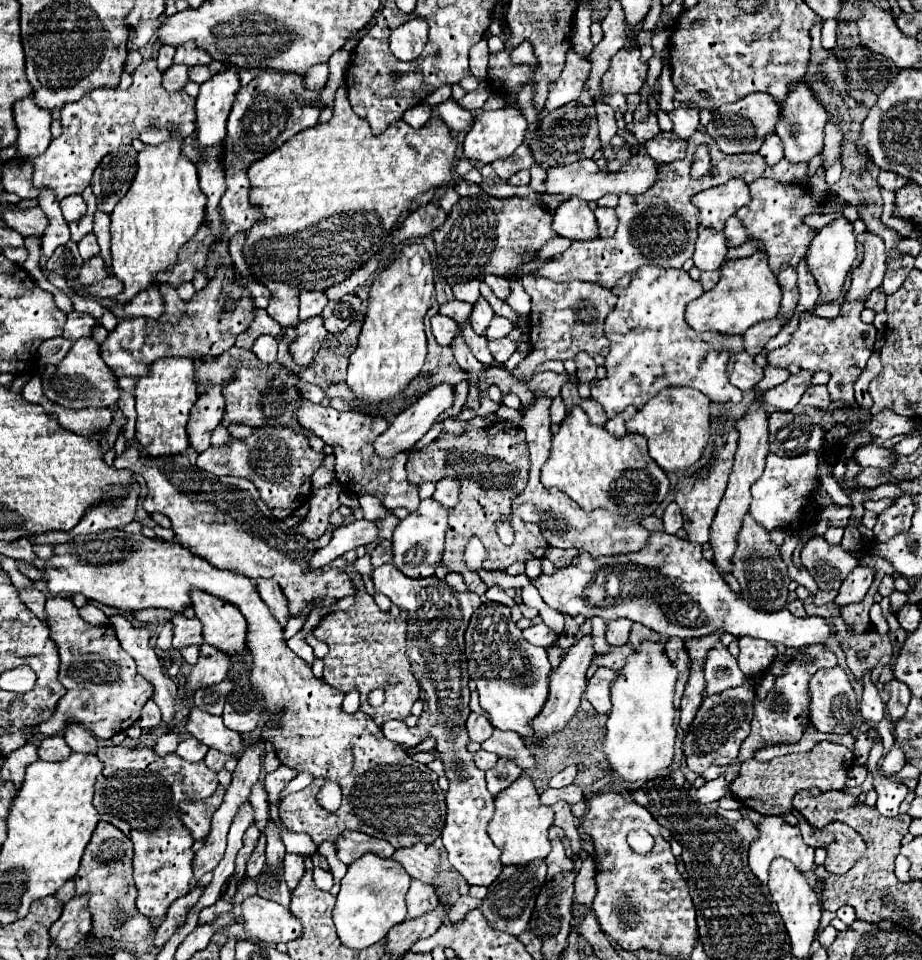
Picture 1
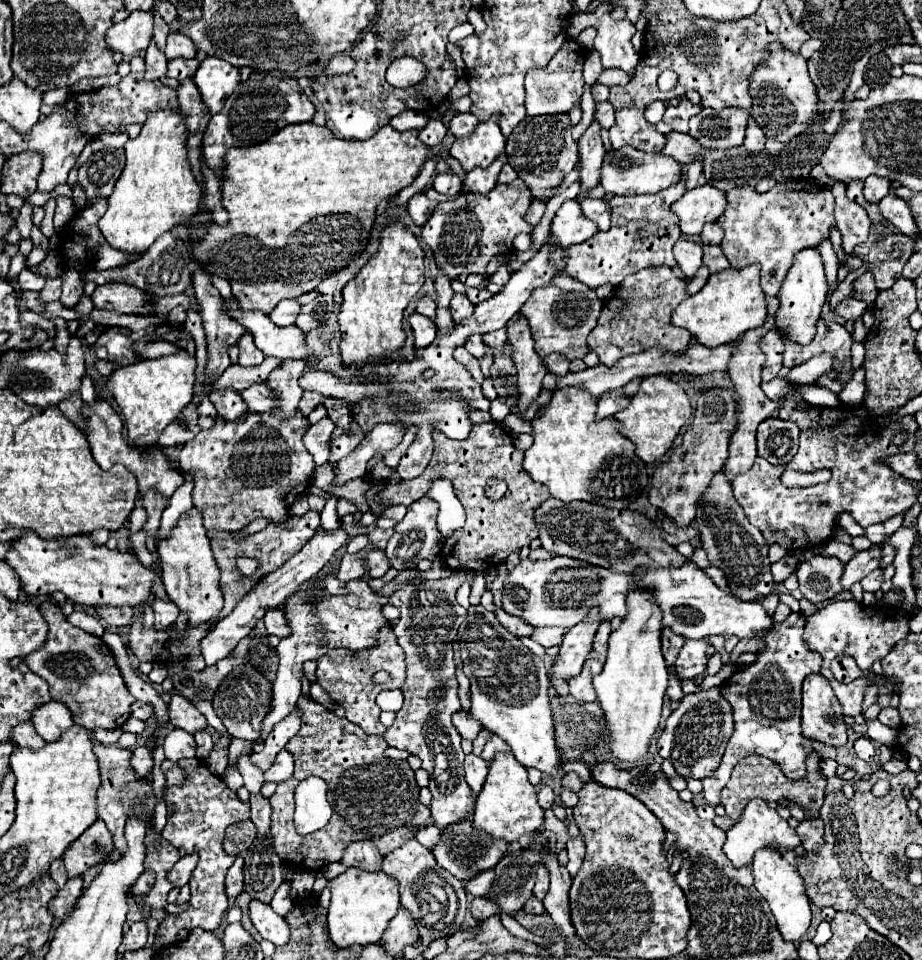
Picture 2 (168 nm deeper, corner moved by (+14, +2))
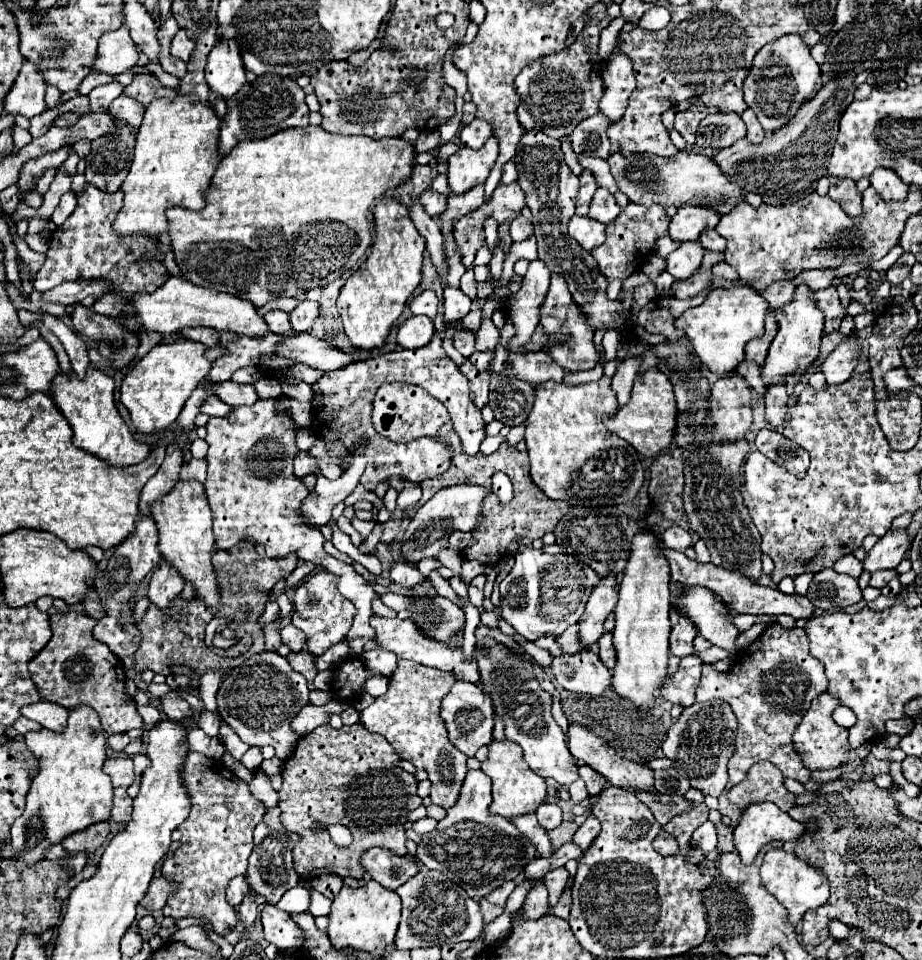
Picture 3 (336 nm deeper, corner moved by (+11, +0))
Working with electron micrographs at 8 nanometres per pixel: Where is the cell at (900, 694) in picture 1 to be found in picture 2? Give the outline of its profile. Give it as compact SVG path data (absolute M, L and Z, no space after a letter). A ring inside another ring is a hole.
M894 707L882 709L880 715L878 715L878 719L880 719L884 725L888 725L888 727L898 727L898 725L900 725L900 717L898 717L898 711L896 711Z

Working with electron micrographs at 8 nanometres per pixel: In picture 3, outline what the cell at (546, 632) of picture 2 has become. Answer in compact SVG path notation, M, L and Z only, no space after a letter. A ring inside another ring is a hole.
M577 625L569 627L563 635L559 635L557 643L563 647L565 653L577 653L577 651L585 649L585 645L579 641L579 627Z

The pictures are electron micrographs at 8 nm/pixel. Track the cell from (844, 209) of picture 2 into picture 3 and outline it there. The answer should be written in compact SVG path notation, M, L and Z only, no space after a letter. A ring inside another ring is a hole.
M829 175L829 183L831 183L829 197L835 199L847 215L853 215L853 217L861 215L861 211L863 211L861 193L857 191L855 183L851 179L841 179L841 177L833 177L833 175Z

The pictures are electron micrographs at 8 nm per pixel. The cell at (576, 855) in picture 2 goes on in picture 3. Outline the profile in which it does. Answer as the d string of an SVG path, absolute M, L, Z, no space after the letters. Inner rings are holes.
M589 815L587 817L587 821L577 829L577 833L573 835L573 841L579 845L579 847L589 847L591 843L593 843L593 839L599 835L599 831L601 831L601 823L599 823L599 819L597 817L593 817L593 815Z

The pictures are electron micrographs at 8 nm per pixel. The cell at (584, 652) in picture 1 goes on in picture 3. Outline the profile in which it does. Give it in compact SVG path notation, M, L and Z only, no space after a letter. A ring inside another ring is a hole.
M611 573L603 577L597 583L597 587L593 587L585 613L579 619L579 627L581 627L579 635L585 645L595 645L595 641L603 635L603 621L615 609L617 599L619 599L617 581L615 581L615 575Z

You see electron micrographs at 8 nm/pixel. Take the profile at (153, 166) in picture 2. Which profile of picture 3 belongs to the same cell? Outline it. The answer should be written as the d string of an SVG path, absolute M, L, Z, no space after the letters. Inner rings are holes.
M177 95L175 99L155 99L147 109L137 133L135 157L131 171L121 185L125 205L113 223L119 235L147 233L159 237L167 231L165 209L183 205L185 209L199 209L205 205L203 193L223 159L219 155L219 117L211 105L197 101L191 95Z

